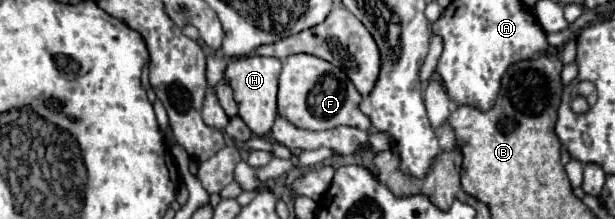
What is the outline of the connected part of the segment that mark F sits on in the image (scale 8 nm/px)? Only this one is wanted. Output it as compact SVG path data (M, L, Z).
M293 54L283 62L283 70L279 76L279 96L277 108L279 116L287 118L297 128L305 130L327 130L341 124L357 126L361 130L369 130L369 118L359 110L361 94L355 90L353 82L345 76L337 66L311 56L311 54Z

